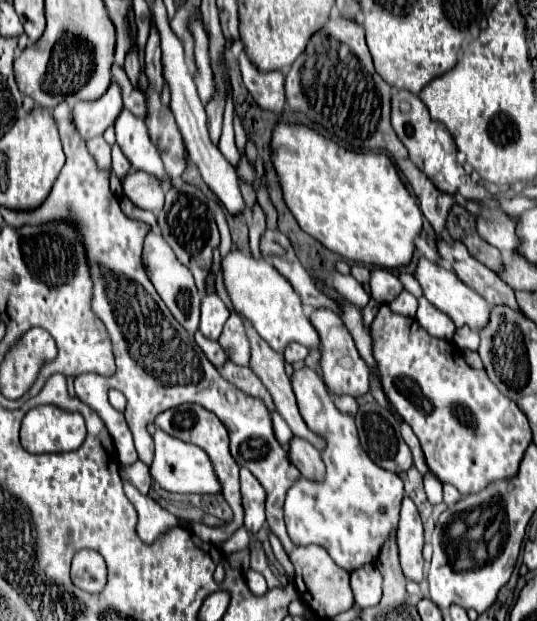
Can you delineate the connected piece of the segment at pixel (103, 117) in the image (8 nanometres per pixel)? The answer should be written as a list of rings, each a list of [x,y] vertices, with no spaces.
[[[116,82],[110,84],[106,94],[94,102],[76,102],[74,104],[74,124],[84,140],[102,136],[102,132],[112,126],[122,112],[122,94]]]

